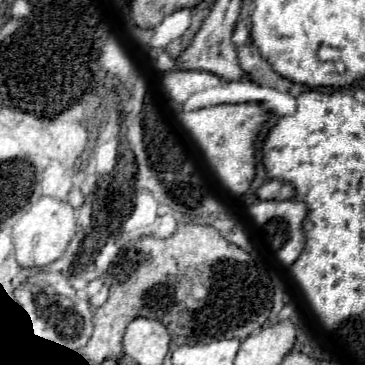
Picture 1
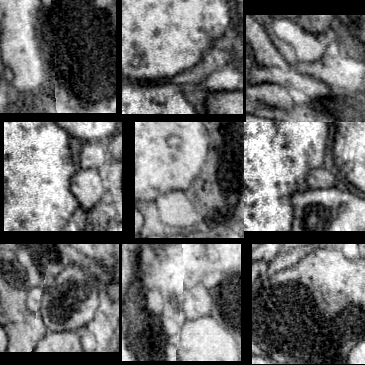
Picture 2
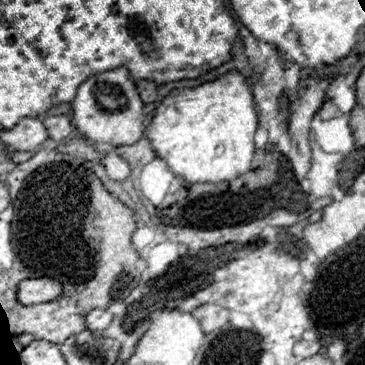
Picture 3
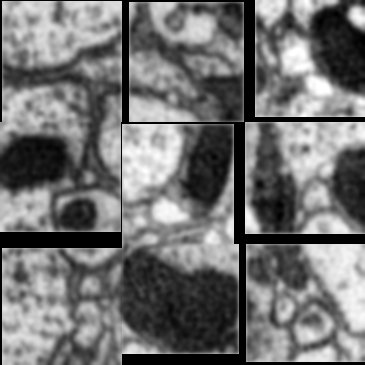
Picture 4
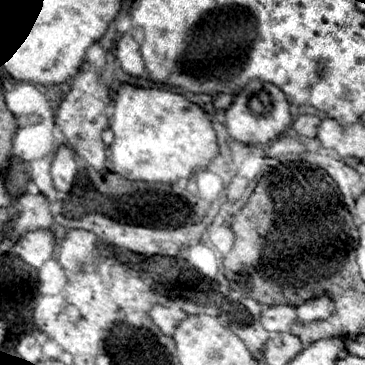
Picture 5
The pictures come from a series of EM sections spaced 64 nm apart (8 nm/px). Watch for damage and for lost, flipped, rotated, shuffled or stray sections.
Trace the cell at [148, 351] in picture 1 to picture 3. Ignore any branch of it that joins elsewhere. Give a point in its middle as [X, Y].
[30, 292]

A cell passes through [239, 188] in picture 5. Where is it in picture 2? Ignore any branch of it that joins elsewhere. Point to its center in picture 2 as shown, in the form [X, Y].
[270, 249]

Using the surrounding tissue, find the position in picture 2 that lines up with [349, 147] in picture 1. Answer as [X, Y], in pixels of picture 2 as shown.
[247, 138]

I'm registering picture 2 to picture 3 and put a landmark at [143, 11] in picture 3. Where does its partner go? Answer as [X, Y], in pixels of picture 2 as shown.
[251, 160]

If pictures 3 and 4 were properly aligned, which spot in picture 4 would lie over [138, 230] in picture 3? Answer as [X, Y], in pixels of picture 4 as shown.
[203, 242]

